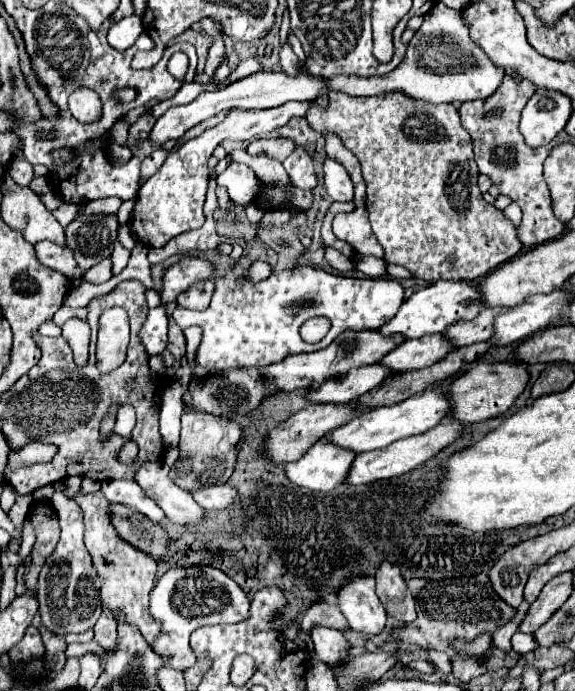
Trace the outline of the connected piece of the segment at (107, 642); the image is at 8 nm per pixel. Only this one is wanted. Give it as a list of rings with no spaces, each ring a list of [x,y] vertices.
[[[105,609],[99,617],[99,621],[93,625],[93,633],[95,633],[95,641],[107,649],[107,653],[113,651],[115,643],[117,643],[117,623],[115,617],[109,609]]]

